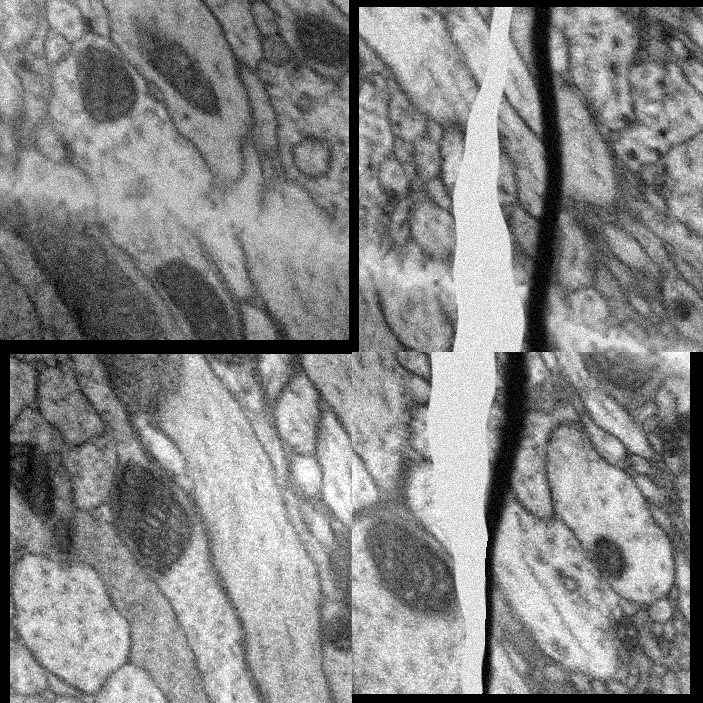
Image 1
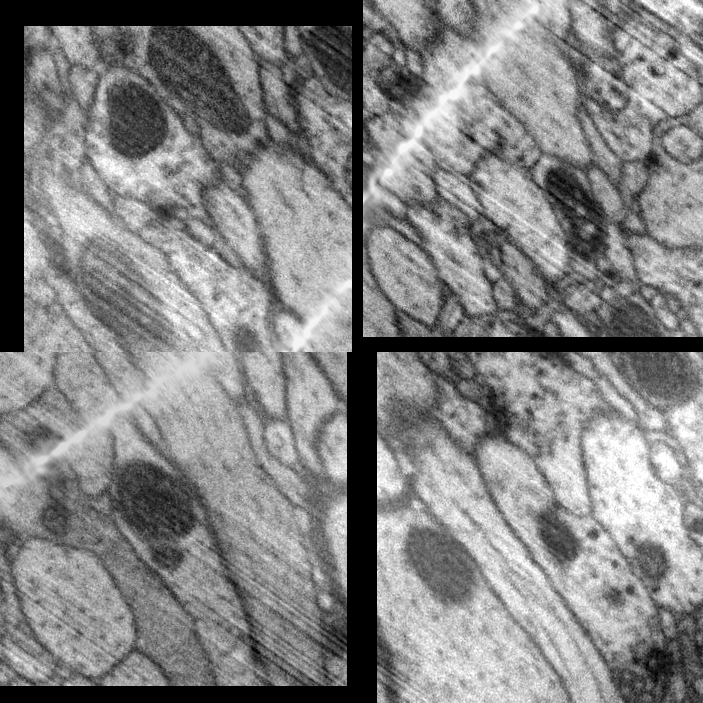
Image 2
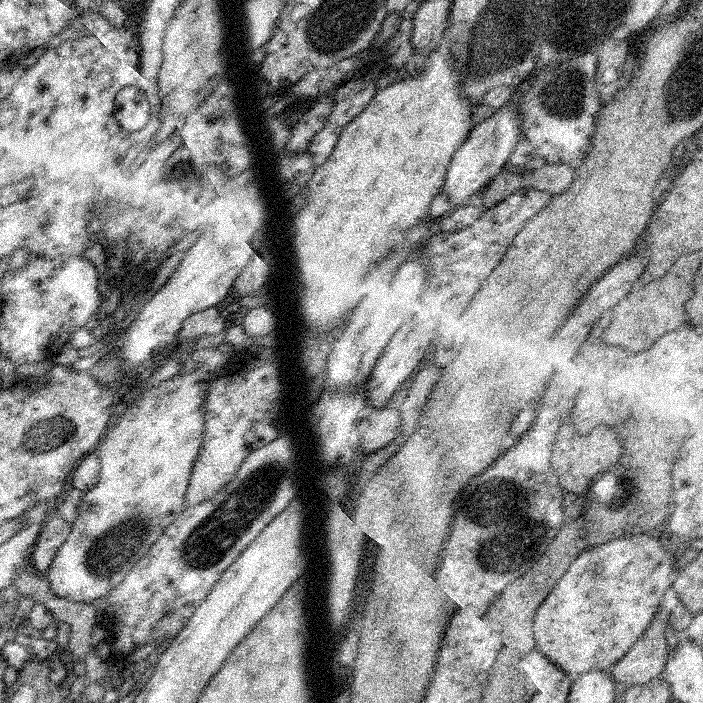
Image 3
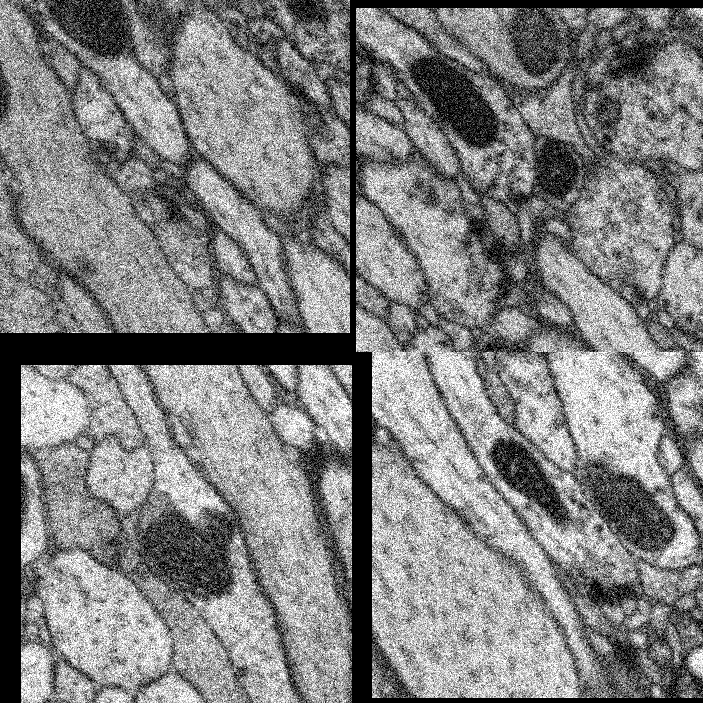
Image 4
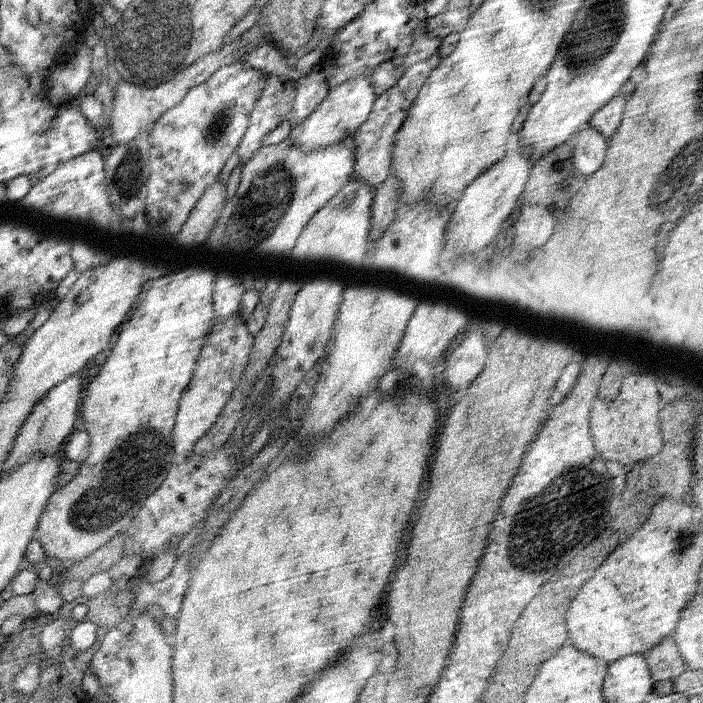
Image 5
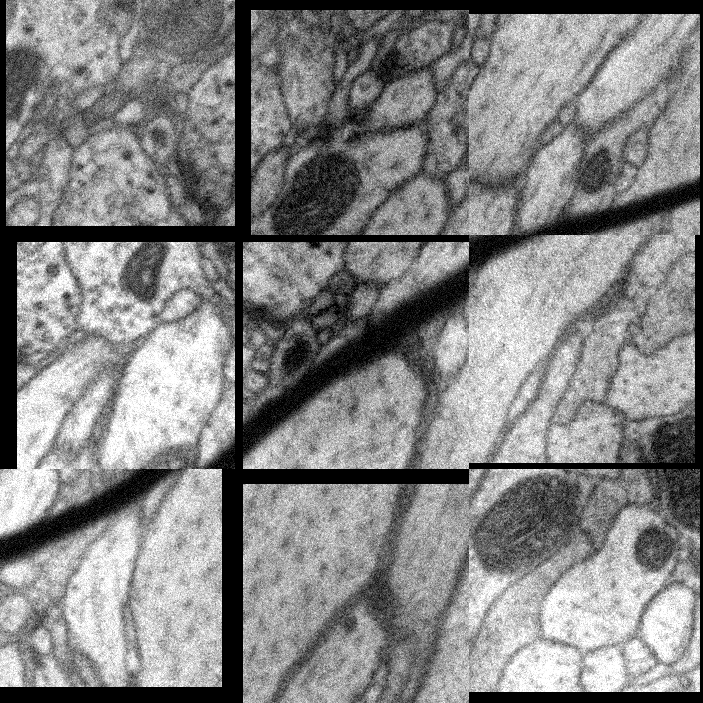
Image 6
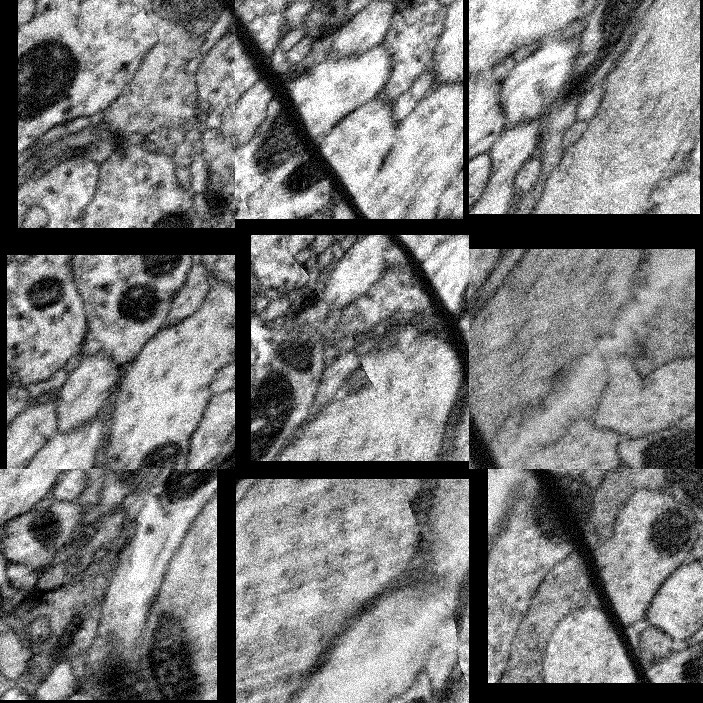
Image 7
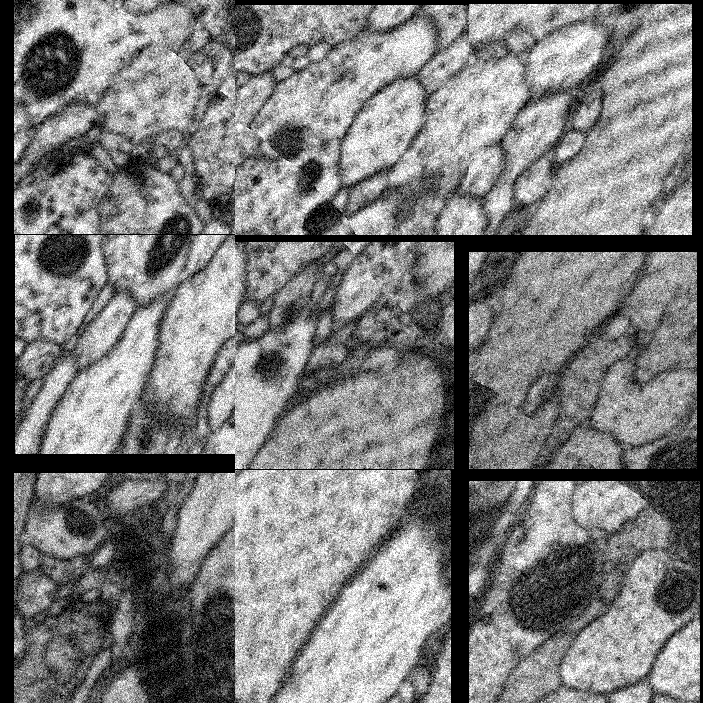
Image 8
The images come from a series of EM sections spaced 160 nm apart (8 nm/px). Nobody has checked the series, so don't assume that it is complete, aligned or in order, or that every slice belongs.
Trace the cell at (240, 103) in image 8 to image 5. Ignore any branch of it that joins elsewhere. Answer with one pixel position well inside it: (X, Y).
(203, 218)

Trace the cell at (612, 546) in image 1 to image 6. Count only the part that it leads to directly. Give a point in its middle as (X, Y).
(149, 458)

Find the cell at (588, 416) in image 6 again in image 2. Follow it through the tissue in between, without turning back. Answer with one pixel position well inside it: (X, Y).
(89, 455)

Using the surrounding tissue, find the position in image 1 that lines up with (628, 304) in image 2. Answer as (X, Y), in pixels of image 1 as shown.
(642, 324)

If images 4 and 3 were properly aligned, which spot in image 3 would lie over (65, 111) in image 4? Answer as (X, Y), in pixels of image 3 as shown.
(601, 114)

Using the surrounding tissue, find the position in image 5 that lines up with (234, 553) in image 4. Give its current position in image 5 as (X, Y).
(507, 521)

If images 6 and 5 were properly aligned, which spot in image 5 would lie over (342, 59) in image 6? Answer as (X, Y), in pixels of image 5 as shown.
(300, 51)

